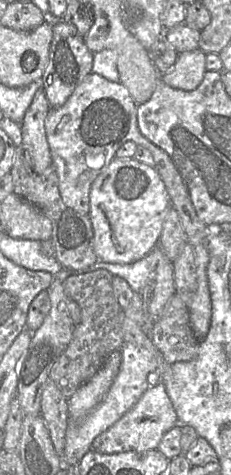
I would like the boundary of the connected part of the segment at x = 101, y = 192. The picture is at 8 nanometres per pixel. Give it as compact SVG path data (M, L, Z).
M114 157L93 181L89 198L93 248L98 261L132 264L146 257L159 244L171 201L155 167L134 158Z

